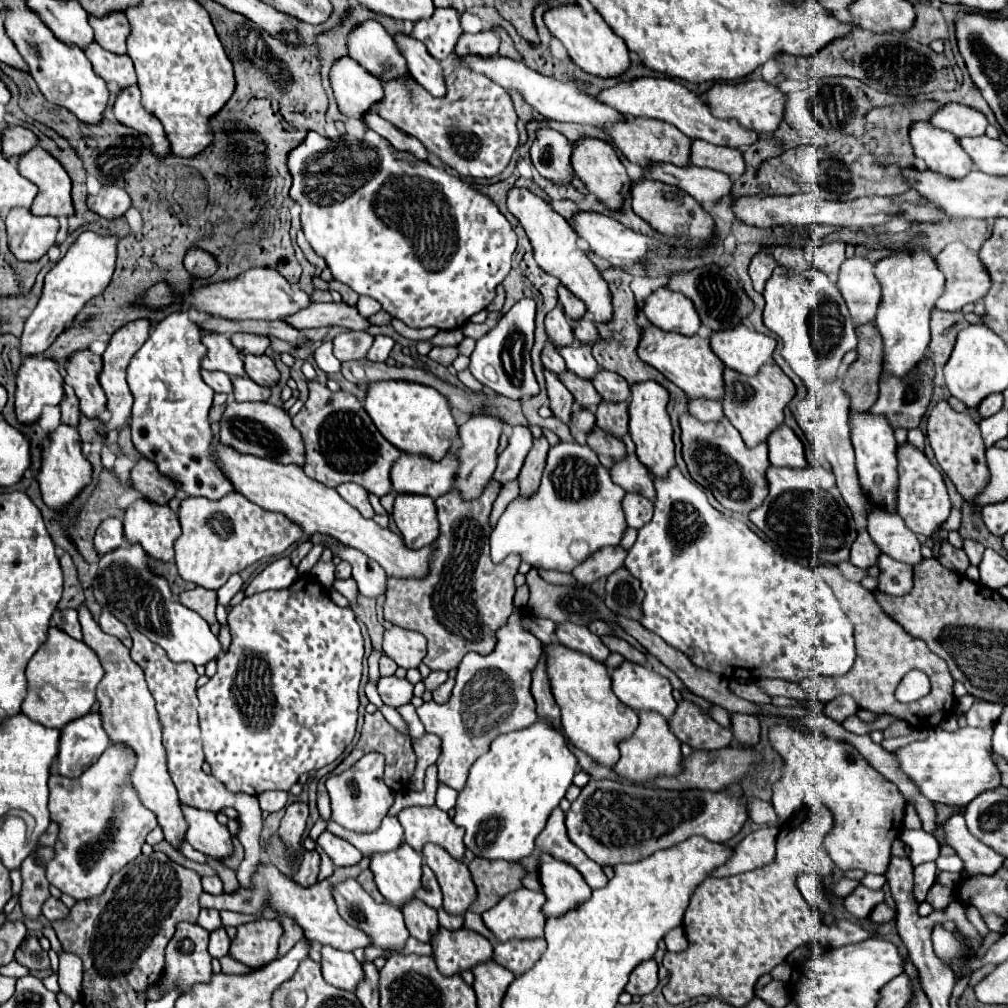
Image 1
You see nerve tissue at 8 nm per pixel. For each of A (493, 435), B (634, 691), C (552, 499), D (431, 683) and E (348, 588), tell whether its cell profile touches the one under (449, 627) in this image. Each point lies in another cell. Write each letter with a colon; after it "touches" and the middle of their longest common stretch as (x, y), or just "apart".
A: touches (473, 498)
B: apart
C: touches (503, 558)
D: touches (439, 669)
E: apart

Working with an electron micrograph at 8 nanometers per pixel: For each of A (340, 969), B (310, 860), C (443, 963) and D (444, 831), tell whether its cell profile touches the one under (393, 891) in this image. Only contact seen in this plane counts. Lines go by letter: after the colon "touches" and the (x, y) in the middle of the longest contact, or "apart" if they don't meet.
A: apart
B: apart
C: apart
D: touches (412, 847)

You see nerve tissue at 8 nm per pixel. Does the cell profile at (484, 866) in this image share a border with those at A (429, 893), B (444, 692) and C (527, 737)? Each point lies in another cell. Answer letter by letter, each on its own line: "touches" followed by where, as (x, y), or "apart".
A: apart
B: apart
C: touches (497, 859)

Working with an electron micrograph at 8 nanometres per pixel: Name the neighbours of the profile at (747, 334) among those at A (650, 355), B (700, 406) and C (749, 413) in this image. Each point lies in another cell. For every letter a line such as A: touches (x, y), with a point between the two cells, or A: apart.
A: touches (714, 352)
B: apart
C: touches (748, 374)

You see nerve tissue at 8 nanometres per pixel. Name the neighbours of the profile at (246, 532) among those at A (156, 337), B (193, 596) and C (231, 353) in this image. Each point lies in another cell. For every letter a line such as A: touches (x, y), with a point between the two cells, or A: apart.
A: touches (208, 498)
B: touches (204, 587)
C: apart

